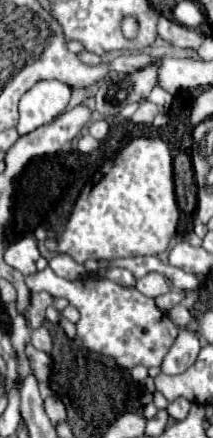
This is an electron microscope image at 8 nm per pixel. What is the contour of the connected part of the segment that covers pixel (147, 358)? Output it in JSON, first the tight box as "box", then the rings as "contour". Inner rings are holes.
{"box":[25,267,179,369],"contour":[[[45,267],[43,271],[27,275],[25,283],[31,293],[49,291],[53,297],[65,297],[71,305],[75,305],[81,313],[77,321],[81,347],[113,357],[123,369],[133,369],[137,365],[159,367],[179,331],[167,313],[155,307],[153,299],[141,295],[135,287],[123,287],[103,277],[81,277],[77,281],[69,281],[57,277],[49,267]]]}

